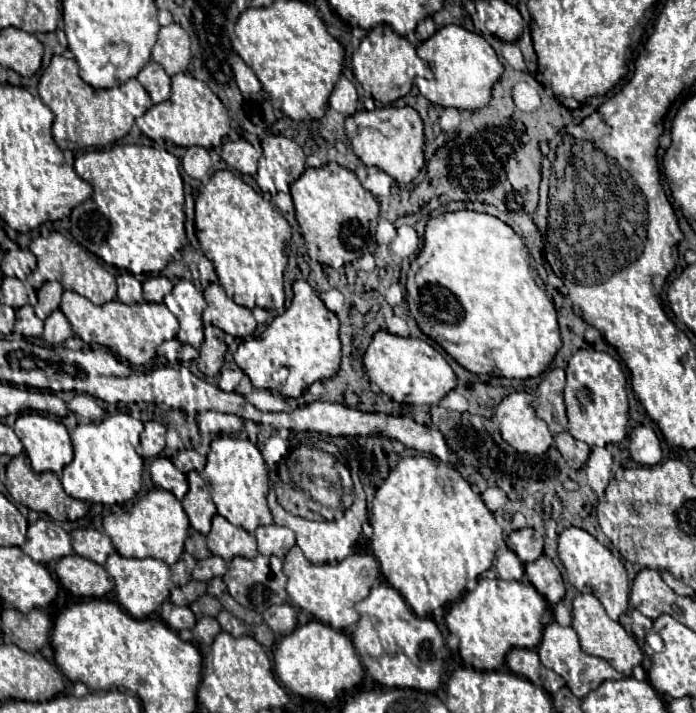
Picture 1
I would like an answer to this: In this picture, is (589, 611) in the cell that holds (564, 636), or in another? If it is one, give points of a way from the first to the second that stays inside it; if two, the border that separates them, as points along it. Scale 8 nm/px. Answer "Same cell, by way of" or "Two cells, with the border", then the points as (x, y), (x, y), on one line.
Two cells, with the border (571, 626), (578, 634), (584, 653), (606, 659), (616, 671), (623, 673), (625, 678)

